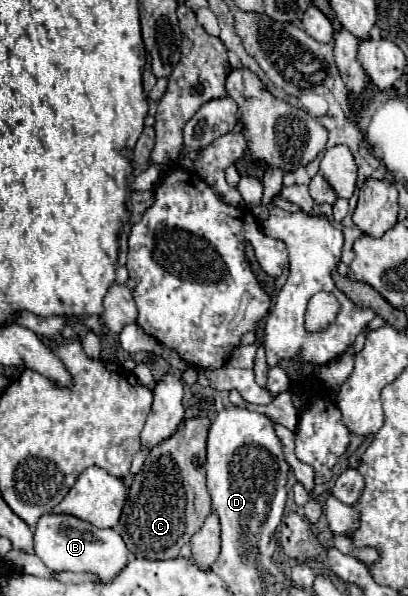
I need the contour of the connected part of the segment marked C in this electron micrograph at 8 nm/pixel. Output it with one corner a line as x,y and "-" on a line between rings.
194,416
184,418
176,432
164,440
162,444
154,446
142,466
142,470
134,476
134,482
128,490
126,508
122,508
120,520
120,536
124,538
128,550
134,556
146,556
148,560
172,560
180,556
180,548
190,542
192,534
200,530
204,518
210,514
210,492
206,488
206,436
210,428
208,416

